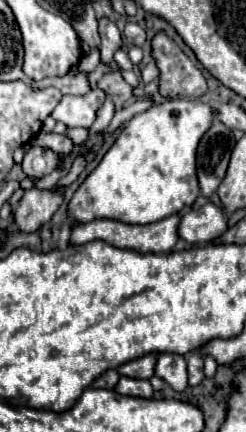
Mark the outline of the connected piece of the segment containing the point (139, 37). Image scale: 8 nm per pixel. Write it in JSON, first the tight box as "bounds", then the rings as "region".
{"bounds":[124,22,146,46],"region":[[[128,22],[124,28],[124,38],[130,46],[142,46],[146,40],[146,32],[136,22]]]}

